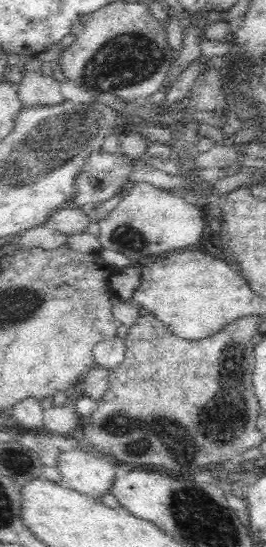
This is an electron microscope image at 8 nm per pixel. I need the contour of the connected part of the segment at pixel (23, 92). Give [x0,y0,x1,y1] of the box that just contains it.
[18,68,64,106]

